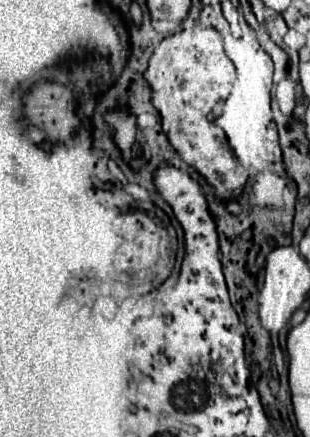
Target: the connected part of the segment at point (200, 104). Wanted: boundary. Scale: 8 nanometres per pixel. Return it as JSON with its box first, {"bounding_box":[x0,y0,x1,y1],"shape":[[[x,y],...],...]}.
{"bounding_box":[145,26,247,200],"shape":[[[195,26],[169,36],[155,48],[145,78],[153,90],[153,104],[161,114],[163,130],[181,160],[203,174],[219,198],[229,200],[239,196],[247,182],[247,172],[229,148],[225,132],[215,124],[215,118],[221,116],[223,102],[237,80],[237,70],[225,54],[221,34],[211,26]]]}

